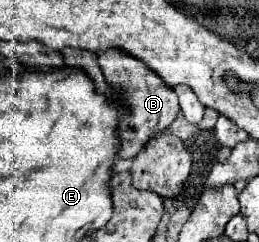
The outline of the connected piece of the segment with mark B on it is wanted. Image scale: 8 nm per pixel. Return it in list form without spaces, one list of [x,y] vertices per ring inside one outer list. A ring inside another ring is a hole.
[[[110,48],[106,52],[100,52],[98,64],[104,72],[106,82],[120,94],[120,98],[132,110],[132,114],[126,116],[120,126],[120,138],[122,138],[120,160],[134,158],[144,148],[144,144],[150,140],[150,136],[160,134],[174,122],[174,118],[180,110],[178,96],[176,96],[174,88],[170,88],[168,84],[162,84],[162,78],[154,70],[148,70],[146,64],[142,64],[142,60],[130,56],[128,52],[122,52],[120,48]]]

